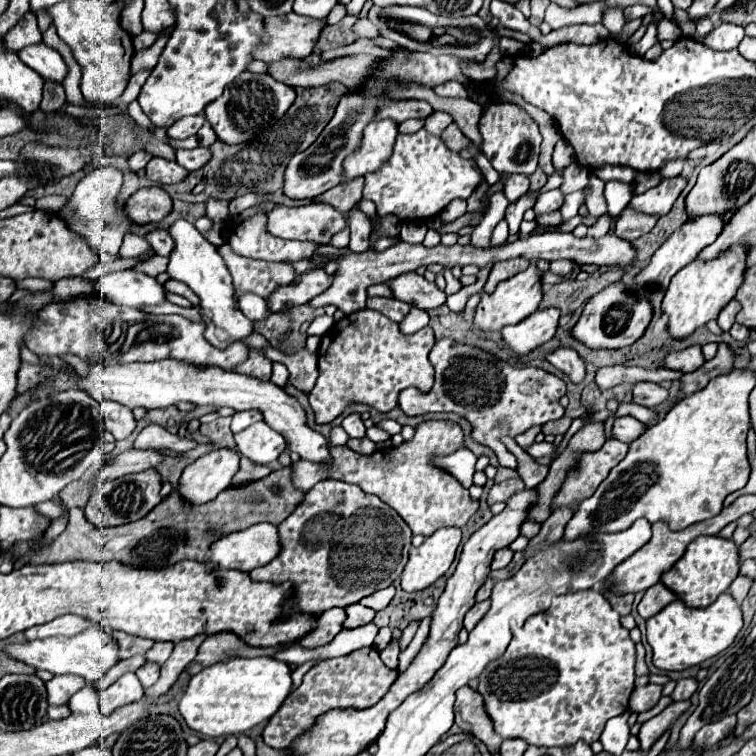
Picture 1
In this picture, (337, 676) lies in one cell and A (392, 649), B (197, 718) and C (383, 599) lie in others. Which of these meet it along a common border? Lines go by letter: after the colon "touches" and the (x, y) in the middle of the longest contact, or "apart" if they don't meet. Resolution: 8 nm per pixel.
A: touches (385, 664)
B: touches (279, 706)
C: apart

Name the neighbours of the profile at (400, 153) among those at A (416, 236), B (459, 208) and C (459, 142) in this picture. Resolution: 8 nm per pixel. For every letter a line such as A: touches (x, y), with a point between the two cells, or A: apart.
A: touches (414, 220)
B: touches (451, 202)
C: touches (447, 146)

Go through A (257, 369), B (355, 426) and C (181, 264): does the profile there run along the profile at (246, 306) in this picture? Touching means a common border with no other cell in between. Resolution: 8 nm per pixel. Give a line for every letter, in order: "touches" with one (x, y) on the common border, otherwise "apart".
A: apart
B: apart
C: touches (243, 312)

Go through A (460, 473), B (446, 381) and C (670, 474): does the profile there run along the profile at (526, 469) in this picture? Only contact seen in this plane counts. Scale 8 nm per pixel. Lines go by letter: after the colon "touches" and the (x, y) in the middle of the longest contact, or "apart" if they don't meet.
A: apart
B: touches (507, 448)
C: apart

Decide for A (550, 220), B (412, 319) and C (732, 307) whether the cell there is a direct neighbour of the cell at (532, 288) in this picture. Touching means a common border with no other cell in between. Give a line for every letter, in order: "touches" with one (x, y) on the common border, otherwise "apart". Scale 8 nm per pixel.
A: apart
B: apart
C: apart

